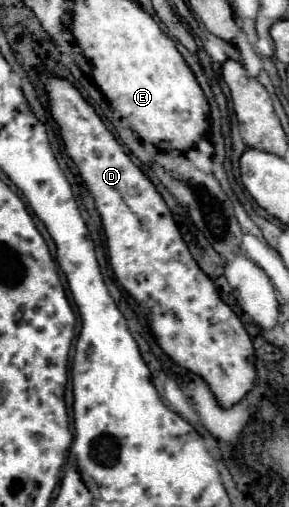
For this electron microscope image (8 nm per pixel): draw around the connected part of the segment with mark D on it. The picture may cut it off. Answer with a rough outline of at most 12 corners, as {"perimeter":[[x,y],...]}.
{"perimeter":[[65,79],[43,85],[117,281],[223,407],[255,381],[241,319],[163,197]]}

